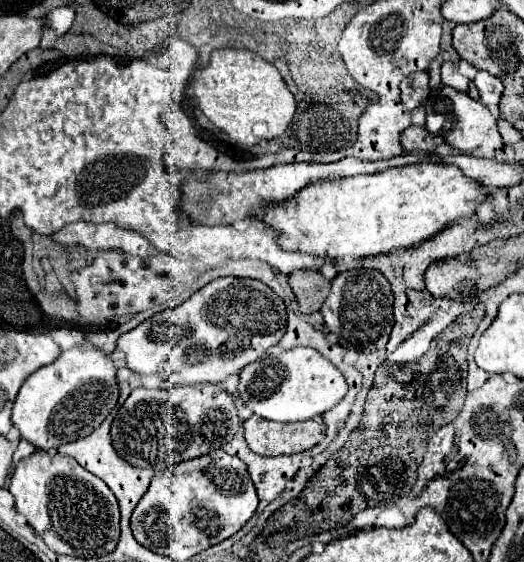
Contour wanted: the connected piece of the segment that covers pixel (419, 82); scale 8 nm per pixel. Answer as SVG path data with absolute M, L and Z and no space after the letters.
M417 71L401 81L401 103L407 111L417 109L429 97L429 75L427 71Z

